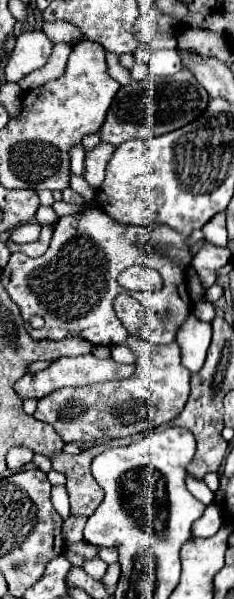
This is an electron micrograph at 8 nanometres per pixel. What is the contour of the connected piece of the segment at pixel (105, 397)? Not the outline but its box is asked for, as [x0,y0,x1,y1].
[34,334,190,444]

